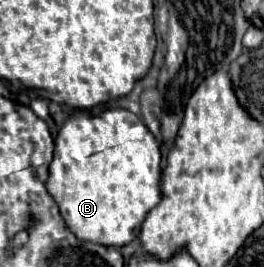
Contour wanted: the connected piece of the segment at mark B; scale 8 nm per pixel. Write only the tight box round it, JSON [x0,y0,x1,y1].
[47,107,161,247]

